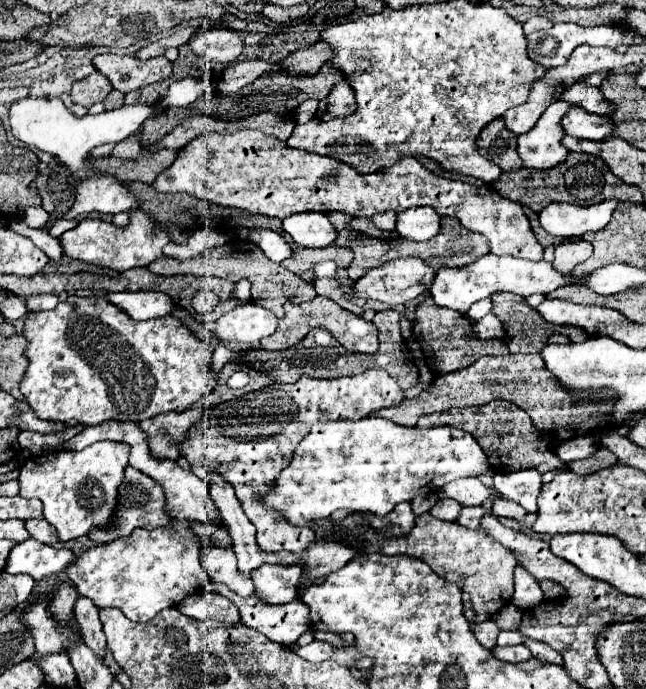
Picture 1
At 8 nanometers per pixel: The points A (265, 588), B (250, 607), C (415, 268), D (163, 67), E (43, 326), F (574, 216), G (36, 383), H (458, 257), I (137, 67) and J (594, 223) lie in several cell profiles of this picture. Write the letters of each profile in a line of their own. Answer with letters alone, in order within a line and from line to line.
A
B
C
D I
E G
F J
H

